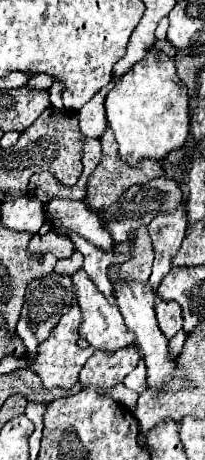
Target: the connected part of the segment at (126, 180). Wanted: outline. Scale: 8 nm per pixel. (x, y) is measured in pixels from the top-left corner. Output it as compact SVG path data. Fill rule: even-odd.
M109 126L105 128L103 136L99 138L99 142L101 142L101 148L103 148L103 156L101 156L97 168L91 172L91 176L89 176L89 180L87 180L87 196L85 196L87 206L91 206L91 210L105 212L111 204L119 202L119 200L123 198L123 194L125 194L131 186L135 186L135 184L139 184L139 182L149 182L149 180L153 180L153 178L163 176L163 166L161 166L159 162L141 162L139 166L129 168L129 166L119 158L119 154L117 154L117 142L115 142L115 136L113 136L113 132L111 132Z

